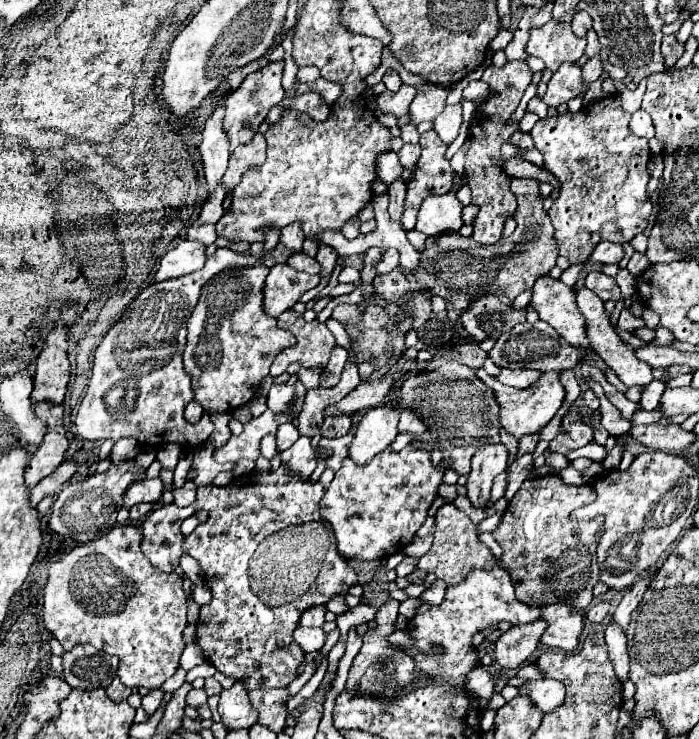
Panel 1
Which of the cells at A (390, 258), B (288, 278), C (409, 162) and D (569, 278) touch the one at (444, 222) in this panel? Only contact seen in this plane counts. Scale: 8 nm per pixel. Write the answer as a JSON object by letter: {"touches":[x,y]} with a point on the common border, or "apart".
{"A":"apart","B":"apart","C":"apart","D":"apart"}

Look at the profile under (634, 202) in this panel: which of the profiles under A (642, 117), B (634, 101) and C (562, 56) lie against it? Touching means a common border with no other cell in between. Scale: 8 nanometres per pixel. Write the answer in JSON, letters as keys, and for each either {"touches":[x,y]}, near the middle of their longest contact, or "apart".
{"A":{"touches":[632,132]},"B":{"touches":[621,105]},"C":"apart"}

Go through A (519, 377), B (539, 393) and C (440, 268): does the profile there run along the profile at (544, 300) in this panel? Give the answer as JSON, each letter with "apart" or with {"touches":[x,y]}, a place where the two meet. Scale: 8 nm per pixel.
{"A":"apart","B":"apart","C":{"touches":[538,278]}}

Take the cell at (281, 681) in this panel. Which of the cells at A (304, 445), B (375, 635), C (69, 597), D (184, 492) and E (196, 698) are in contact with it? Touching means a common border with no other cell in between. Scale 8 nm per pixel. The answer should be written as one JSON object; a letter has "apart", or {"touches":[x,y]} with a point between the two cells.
{"A":{"touches":[294,474]},"B":"apart","C":{"touches":[147,557]},"D":{"touches":[195,496]},"E":"apart"}

